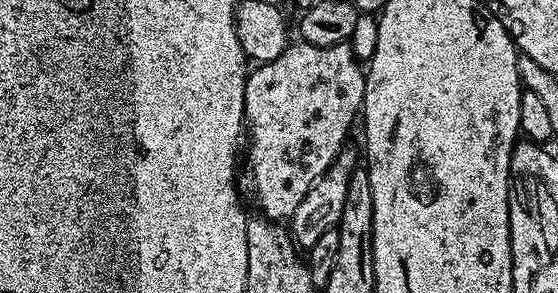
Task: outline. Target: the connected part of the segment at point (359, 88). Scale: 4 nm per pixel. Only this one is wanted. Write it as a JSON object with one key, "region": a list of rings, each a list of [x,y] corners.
{"region":[[[293,42],[288,45],[288,48],[281,56],[275,58],[274,61],[258,63],[254,67],[254,72],[252,69],[245,77],[244,123],[247,125],[247,144],[249,140],[249,168],[253,171],[253,192],[257,195],[257,204],[261,207],[260,215],[264,219],[274,222],[288,221],[289,217],[295,214],[295,209],[299,207],[299,202],[303,202],[303,198],[307,198],[307,190],[311,190],[313,183],[329,169],[331,162],[340,154],[342,148],[346,147],[348,140],[345,139],[349,136],[349,127],[352,126],[353,119],[356,116],[358,119],[365,103],[365,72],[362,65],[361,68],[357,65],[357,56],[349,47],[348,43],[320,48],[304,42]]]}

